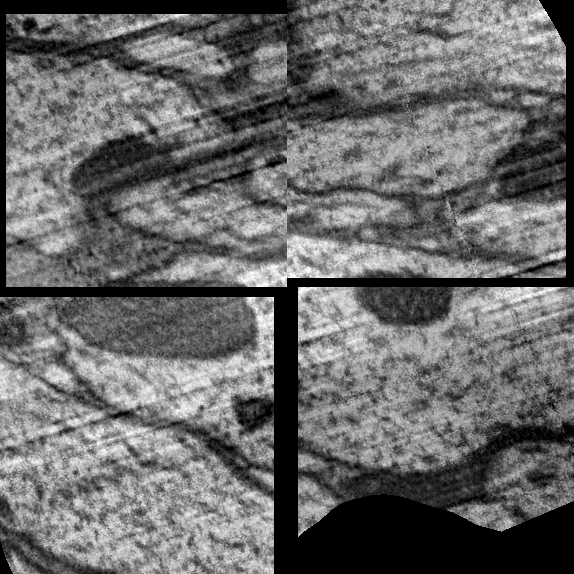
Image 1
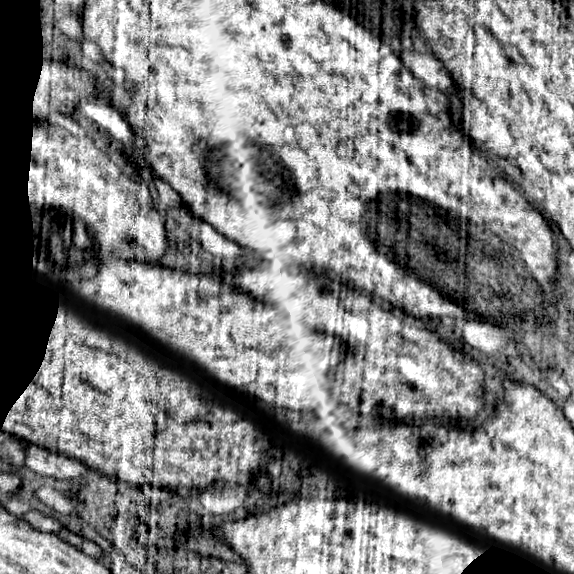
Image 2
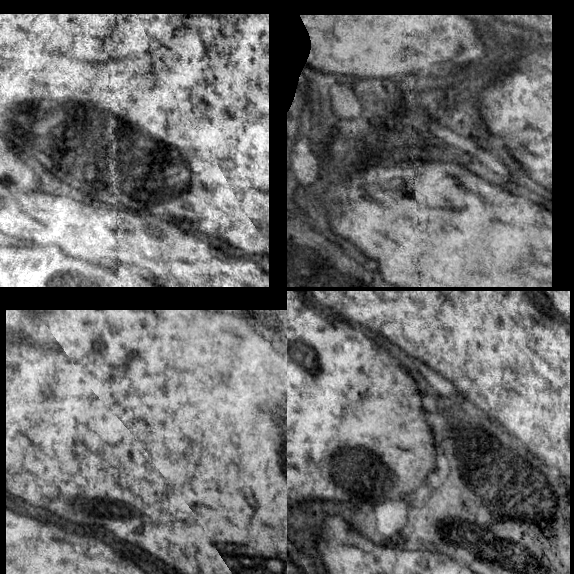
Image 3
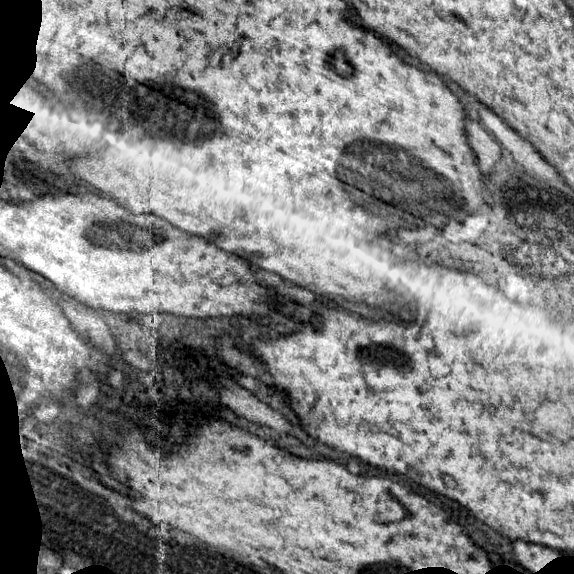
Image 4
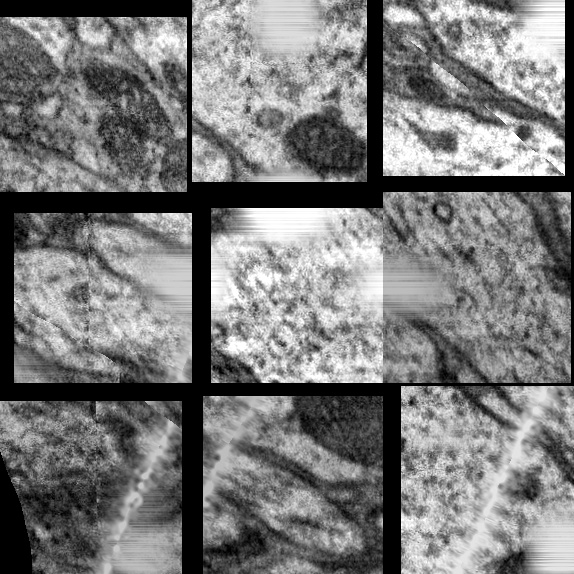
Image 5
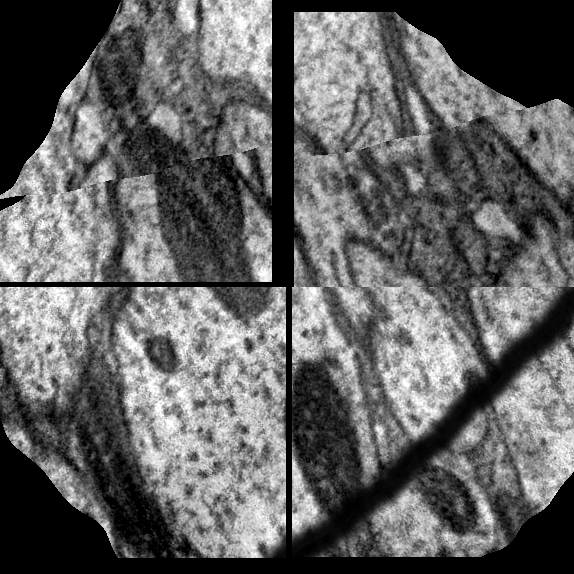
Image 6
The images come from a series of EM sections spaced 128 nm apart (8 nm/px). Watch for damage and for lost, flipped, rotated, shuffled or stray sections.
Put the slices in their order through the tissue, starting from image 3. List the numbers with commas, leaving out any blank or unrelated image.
3, 4, 5, 1, 2, 6

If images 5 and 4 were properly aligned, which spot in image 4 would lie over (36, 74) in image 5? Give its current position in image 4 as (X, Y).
(473, 215)

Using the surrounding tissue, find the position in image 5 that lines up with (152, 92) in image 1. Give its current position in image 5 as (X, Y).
(496, 54)

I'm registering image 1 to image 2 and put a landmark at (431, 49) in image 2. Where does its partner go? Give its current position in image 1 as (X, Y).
(244, 492)

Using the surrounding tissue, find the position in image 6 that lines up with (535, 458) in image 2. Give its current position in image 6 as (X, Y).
(241, 55)

